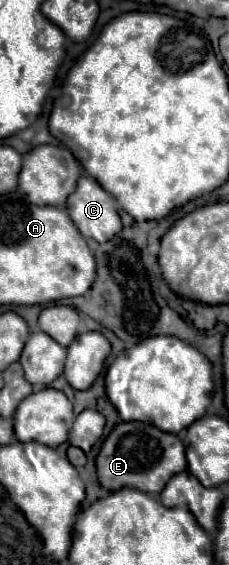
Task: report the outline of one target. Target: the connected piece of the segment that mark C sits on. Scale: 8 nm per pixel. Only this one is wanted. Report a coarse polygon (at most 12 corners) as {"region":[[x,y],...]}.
{"region":[[88,175],[66,209],[86,239],[122,229],[116,199]]}

